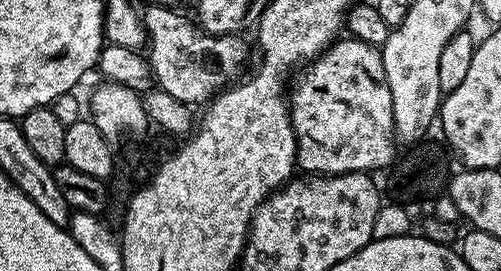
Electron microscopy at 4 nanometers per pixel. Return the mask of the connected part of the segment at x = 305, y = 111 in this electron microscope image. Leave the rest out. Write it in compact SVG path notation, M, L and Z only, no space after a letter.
M352 38L338 39L316 60L304 65L300 75L291 88L289 116L297 135L297 163L302 173L373 174L376 168L389 163L390 167L398 159L391 86L387 86L383 58L374 45Z

